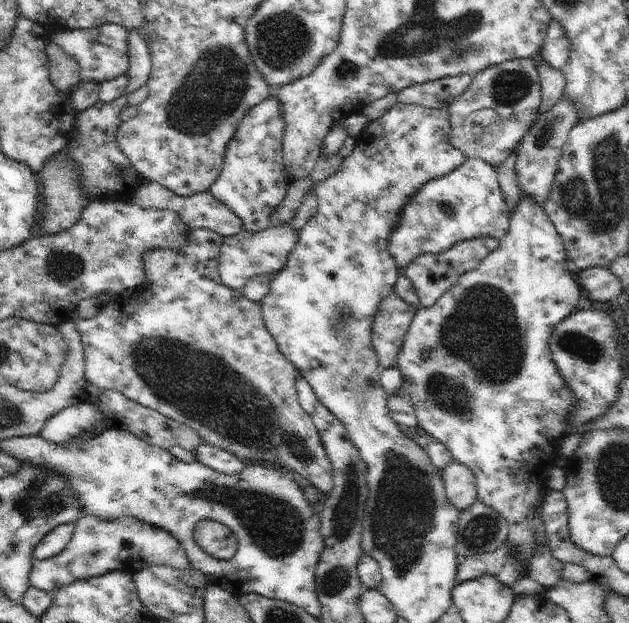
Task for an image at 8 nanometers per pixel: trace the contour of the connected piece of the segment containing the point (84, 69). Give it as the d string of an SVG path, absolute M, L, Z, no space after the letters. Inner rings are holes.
M106 23L93 28L81 30L65 30L58 33L47 32L50 42L56 42L58 46L68 54L73 55L80 64L80 79L82 82L98 82L115 80L116 77L124 75L129 70L129 31L121 25Z

